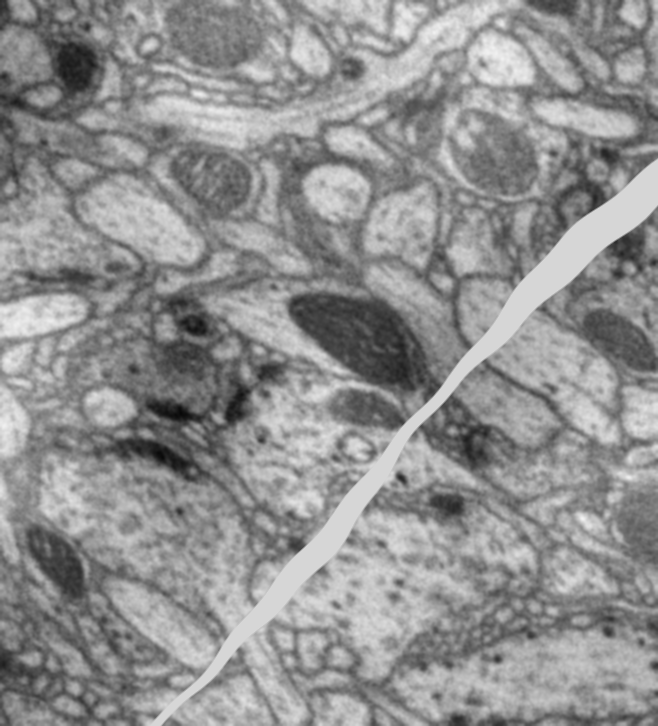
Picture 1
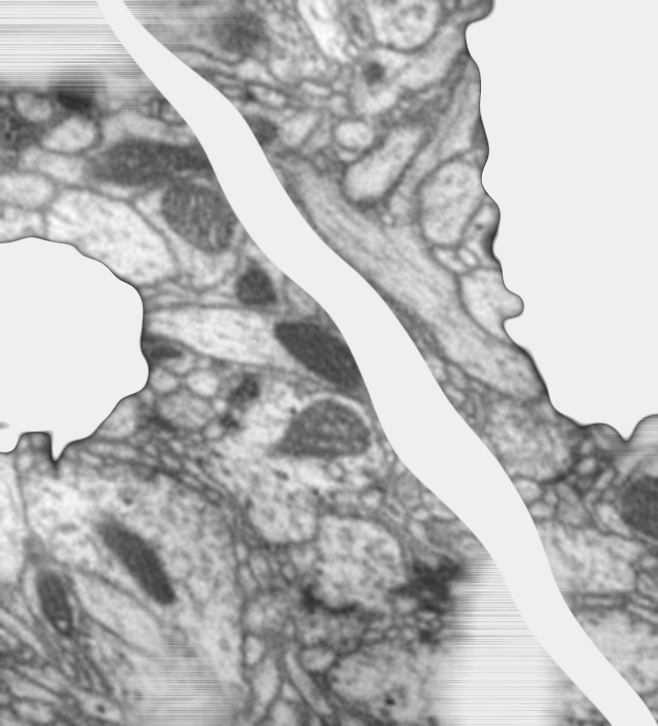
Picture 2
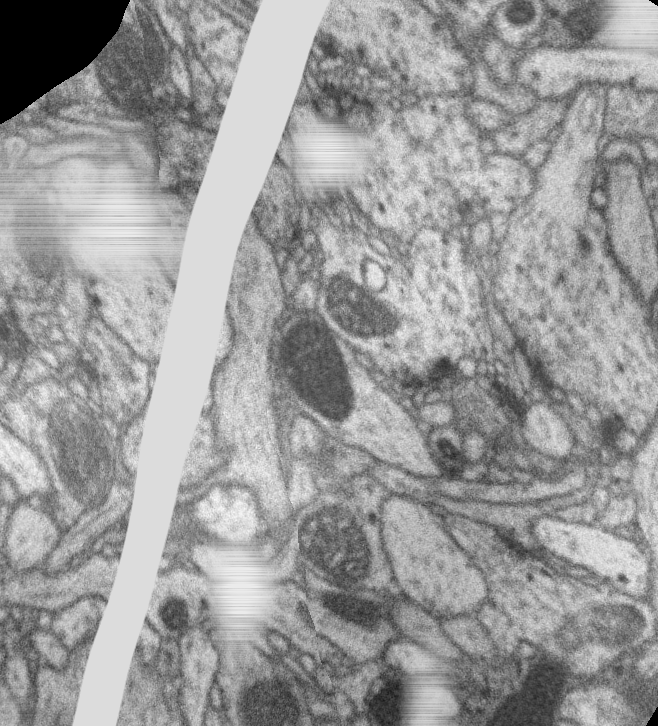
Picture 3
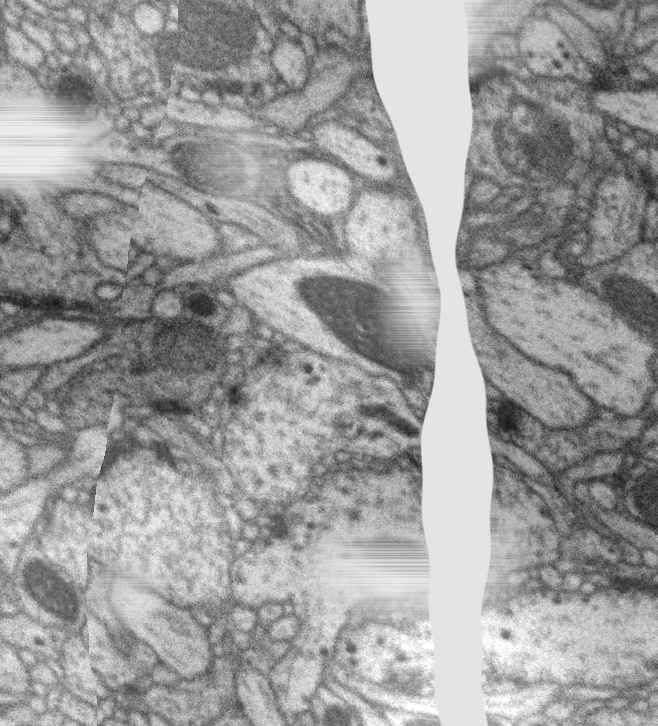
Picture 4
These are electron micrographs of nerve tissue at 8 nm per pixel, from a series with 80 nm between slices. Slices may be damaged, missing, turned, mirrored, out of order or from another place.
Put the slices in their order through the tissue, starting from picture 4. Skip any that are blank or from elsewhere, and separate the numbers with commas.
4, 1, 3, 2

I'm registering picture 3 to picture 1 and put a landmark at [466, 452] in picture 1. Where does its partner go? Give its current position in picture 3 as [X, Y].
[298, 229]

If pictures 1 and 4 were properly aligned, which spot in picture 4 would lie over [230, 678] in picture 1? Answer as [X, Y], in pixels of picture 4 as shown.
[204, 666]

